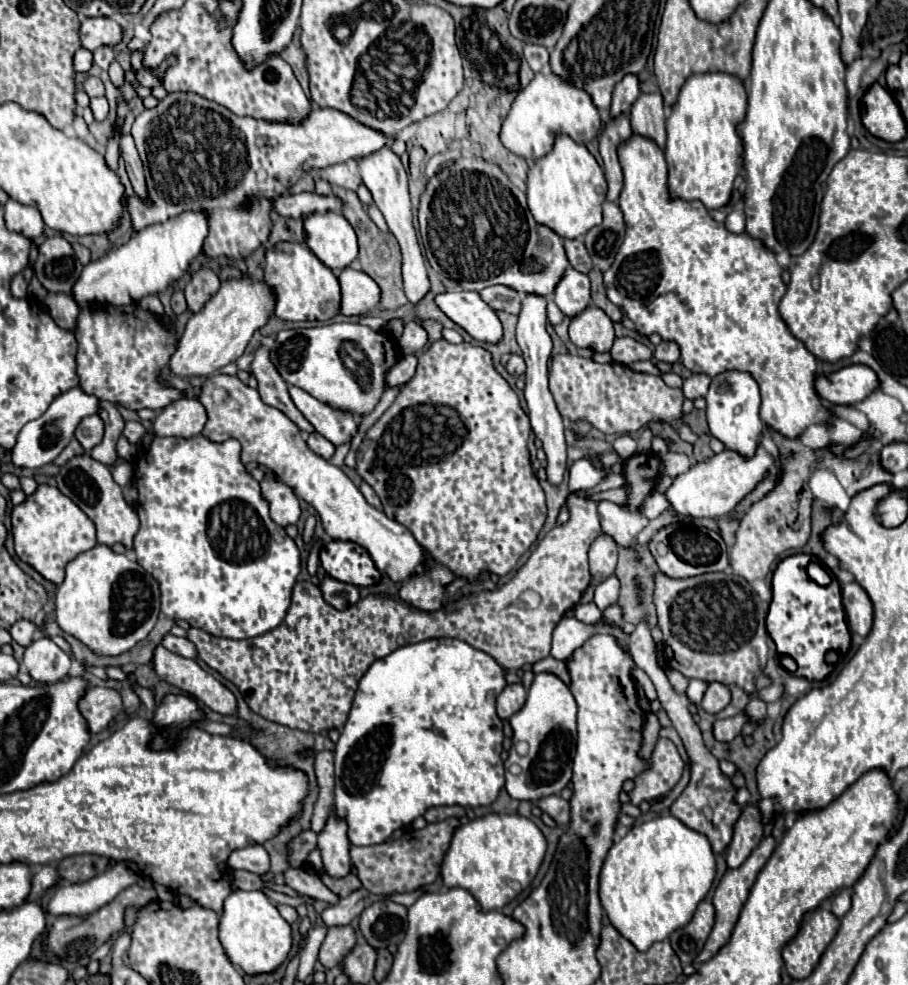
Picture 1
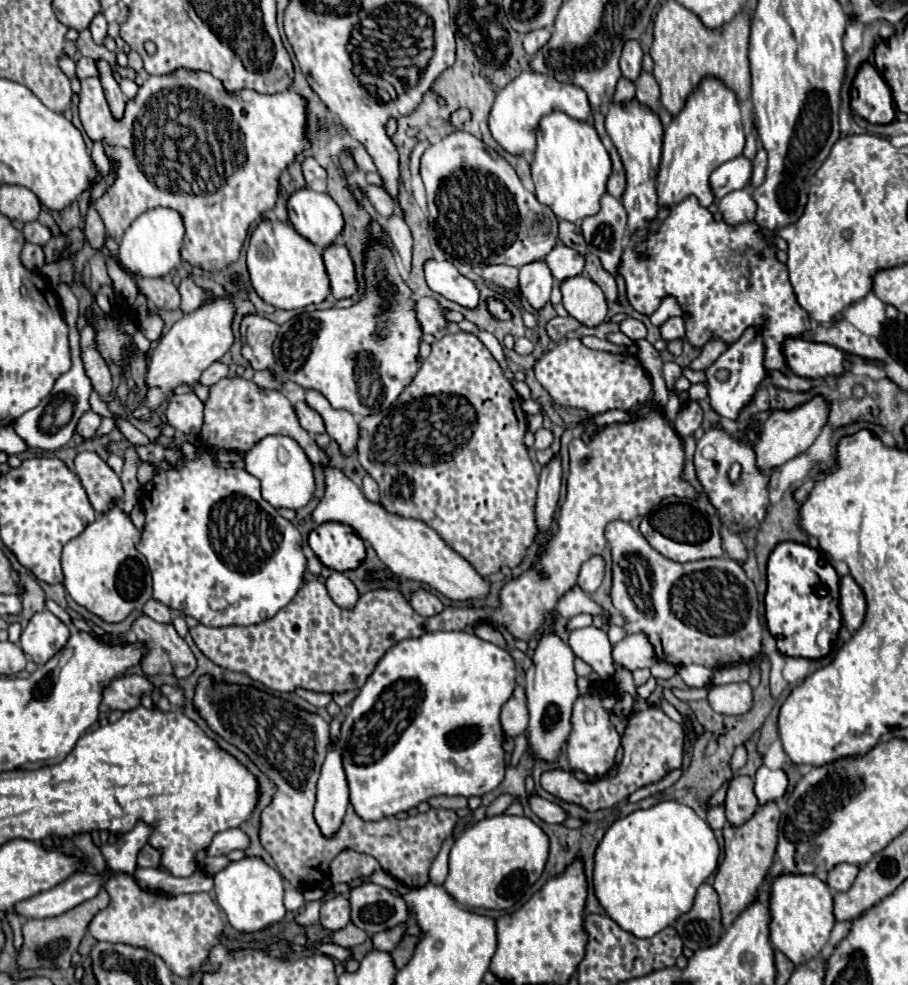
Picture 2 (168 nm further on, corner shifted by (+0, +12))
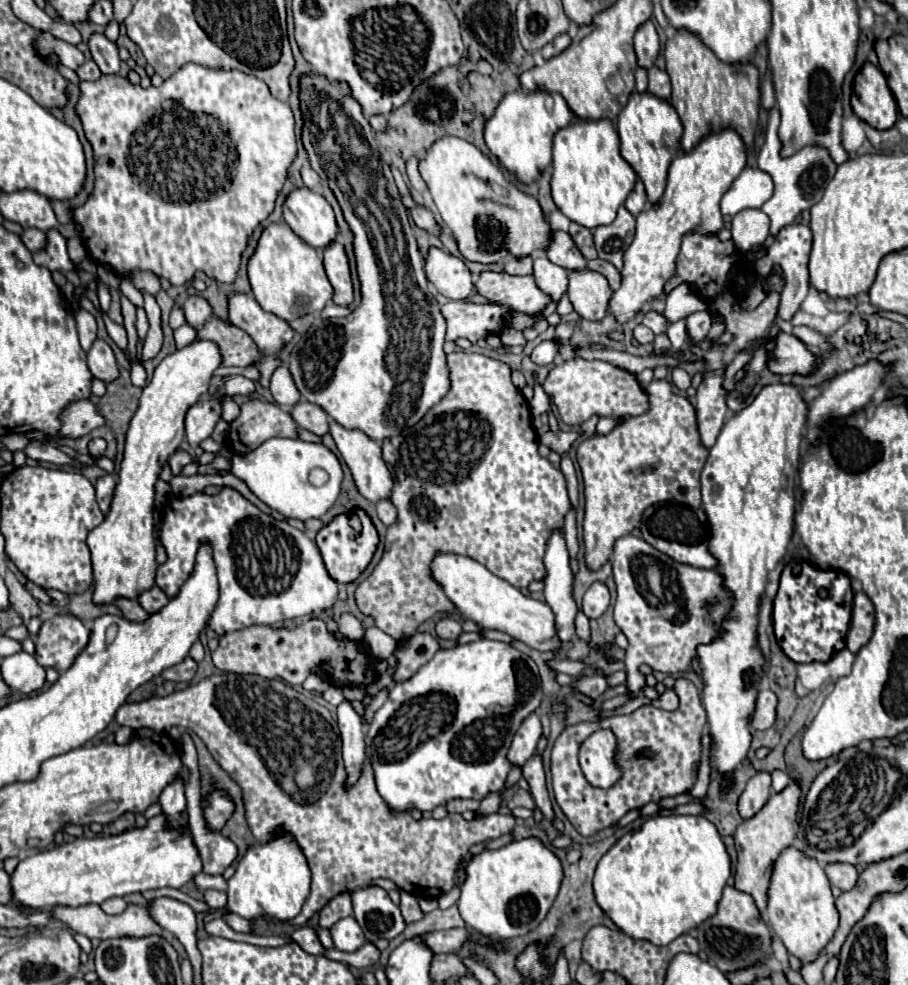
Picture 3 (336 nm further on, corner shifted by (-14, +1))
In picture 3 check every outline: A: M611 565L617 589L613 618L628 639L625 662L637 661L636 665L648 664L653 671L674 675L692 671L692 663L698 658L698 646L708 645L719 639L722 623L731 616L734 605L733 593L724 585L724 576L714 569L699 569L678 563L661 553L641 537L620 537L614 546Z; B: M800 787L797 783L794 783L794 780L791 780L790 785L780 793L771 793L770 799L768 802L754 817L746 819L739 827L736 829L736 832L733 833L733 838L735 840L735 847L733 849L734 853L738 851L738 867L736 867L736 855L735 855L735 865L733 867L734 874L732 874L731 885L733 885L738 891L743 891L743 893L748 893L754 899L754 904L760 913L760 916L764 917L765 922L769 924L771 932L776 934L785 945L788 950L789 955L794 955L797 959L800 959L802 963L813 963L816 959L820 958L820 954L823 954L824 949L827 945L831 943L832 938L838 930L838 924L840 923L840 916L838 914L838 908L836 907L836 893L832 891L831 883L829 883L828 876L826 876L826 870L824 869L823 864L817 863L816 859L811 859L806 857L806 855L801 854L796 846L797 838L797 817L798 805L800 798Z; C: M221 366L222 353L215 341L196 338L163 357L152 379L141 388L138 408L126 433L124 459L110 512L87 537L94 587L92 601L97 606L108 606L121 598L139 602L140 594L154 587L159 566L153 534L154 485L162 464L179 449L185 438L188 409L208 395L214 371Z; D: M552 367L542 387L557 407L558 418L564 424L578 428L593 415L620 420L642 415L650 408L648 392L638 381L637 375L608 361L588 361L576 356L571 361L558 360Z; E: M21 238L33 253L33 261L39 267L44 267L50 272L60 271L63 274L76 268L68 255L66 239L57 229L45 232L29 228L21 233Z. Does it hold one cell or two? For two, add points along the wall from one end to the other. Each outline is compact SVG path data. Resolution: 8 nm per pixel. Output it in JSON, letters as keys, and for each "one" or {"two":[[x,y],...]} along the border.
{"A":"one","B":{"two":[[795,845],[788,846],[775,860],[767,891],[767,904],[764,916]]},"C":"one","D":"one","E":{"two":[[47,232],[46,246],[33,254]]}}

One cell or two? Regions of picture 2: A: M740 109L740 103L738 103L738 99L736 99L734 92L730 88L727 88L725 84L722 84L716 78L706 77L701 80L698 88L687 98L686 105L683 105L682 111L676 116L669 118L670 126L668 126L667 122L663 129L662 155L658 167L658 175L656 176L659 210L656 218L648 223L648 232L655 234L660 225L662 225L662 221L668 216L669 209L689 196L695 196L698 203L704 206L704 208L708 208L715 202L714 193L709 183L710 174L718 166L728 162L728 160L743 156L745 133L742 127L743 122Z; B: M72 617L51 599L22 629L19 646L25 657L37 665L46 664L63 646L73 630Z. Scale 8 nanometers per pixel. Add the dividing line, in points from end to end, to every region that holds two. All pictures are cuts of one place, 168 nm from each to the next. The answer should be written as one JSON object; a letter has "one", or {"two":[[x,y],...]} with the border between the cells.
{"A":"one","B":{"two":[[44,609],[51,611],[71,628]]}}

